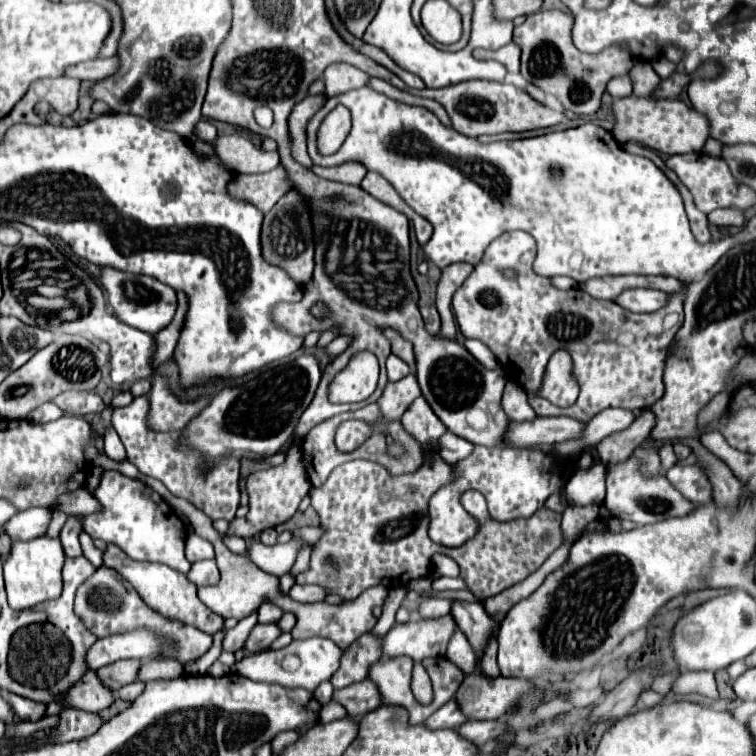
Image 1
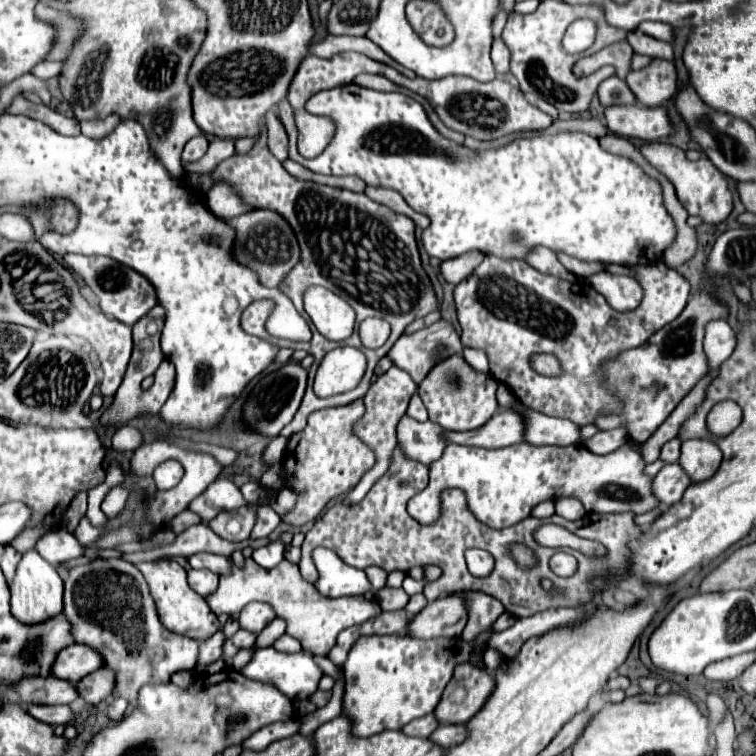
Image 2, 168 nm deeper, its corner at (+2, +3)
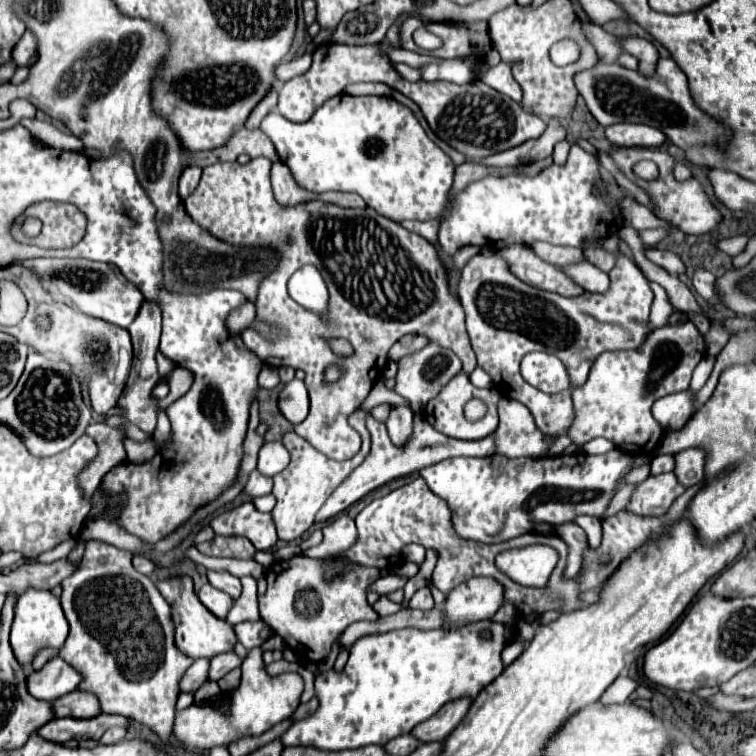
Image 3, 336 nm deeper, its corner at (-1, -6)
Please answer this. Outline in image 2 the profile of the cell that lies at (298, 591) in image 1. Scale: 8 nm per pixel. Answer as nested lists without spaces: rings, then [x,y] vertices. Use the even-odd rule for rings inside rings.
[[[317,547],[312,554],[319,571],[315,589],[325,597],[343,597],[343,595],[363,595],[371,589],[365,571],[359,571],[347,565],[335,551],[327,547]]]

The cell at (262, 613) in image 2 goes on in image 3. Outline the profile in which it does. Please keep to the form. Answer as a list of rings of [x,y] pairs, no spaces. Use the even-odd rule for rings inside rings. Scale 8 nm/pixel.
[[[258,620],[258,622],[240,622],[240,624],[234,626],[234,632],[238,636],[238,642],[246,650],[262,646],[272,636],[272,628],[262,620]]]

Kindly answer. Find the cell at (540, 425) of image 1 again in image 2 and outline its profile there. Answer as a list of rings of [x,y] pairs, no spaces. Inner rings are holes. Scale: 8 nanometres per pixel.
[[[513,409],[497,411],[487,425],[473,431],[447,431],[447,437],[451,437],[451,443],[459,445],[475,445],[483,449],[497,449],[497,447],[509,447],[525,441],[525,417],[521,413],[515,413]]]

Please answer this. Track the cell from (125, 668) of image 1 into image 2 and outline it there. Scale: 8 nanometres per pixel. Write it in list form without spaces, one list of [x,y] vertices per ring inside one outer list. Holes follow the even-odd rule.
[[[109,667],[97,669],[95,673],[89,673],[79,681],[79,695],[89,705],[99,705],[113,693],[113,689],[115,689],[115,671],[111,671]]]

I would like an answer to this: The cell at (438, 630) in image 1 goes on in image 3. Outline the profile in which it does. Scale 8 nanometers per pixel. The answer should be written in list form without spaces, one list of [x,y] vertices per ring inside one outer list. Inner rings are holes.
[[[470,578],[472,588],[464,582],[456,586],[446,598],[446,628],[462,628],[476,620],[486,620],[504,604],[502,584],[494,578]]]

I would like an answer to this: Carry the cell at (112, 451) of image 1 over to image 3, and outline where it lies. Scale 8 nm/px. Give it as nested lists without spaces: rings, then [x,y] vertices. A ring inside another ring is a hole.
[[[90,540],[86,542],[86,552],[74,574],[62,580],[60,602],[70,624],[70,634],[60,650],[60,658],[82,674],[78,690],[94,694],[104,714],[122,714],[134,722],[146,724],[162,740],[166,740],[172,732],[178,682],[194,660],[176,648],[172,640],[174,622],[170,604],[162,598],[156,584],[134,570],[130,552],[118,550],[116,546],[100,540]]]

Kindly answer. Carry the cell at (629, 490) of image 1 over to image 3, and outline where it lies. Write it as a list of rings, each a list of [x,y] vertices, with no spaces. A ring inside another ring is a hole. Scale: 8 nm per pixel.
[[[618,448],[600,456],[578,452],[550,458],[502,458],[502,454],[492,454],[488,458],[442,460],[424,468],[420,476],[448,504],[458,538],[498,544],[534,532],[538,522],[558,526],[572,522],[580,514],[600,518],[630,462],[632,456]]]

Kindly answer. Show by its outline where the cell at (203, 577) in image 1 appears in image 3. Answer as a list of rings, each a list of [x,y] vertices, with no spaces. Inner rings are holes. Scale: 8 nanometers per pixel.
[[[206,584],[206,586],[202,586],[202,590],[198,592],[198,598],[200,598],[200,602],[214,614],[214,616],[218,616],[218,618],[226,618],[226,614],[230,612],[230,608],[232,608],[232,598],[228,596],[228,594],[222,594],[220,590],[216,590],[214,586],[210,586],[210,584]]]

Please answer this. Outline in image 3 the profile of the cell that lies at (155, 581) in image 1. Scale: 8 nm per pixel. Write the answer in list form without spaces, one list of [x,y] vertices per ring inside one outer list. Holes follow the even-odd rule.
[[[188,576],[182,578],[170,578],[156,582],[160,594],[170,602],[172,606],[172,618],[176,624],[176,646],[180,652],[184,652],[190,658],[214,658],[226,650],[234,650],[236,646],[236,634],[234,628],[226,622],[216,618],[208,608],[204,608],[194,594],[192,580]]]

